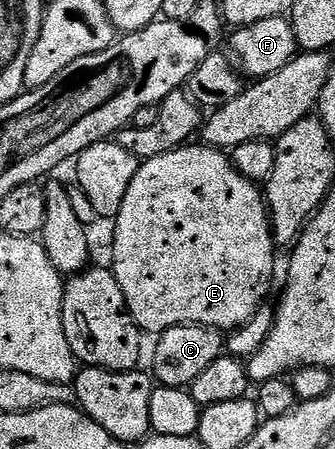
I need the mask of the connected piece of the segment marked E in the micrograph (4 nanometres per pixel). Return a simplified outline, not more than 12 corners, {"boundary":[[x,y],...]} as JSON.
{"boundary":[[191,142],[140,163],[113,271],[144,333],[268,303],[260,185]]}

